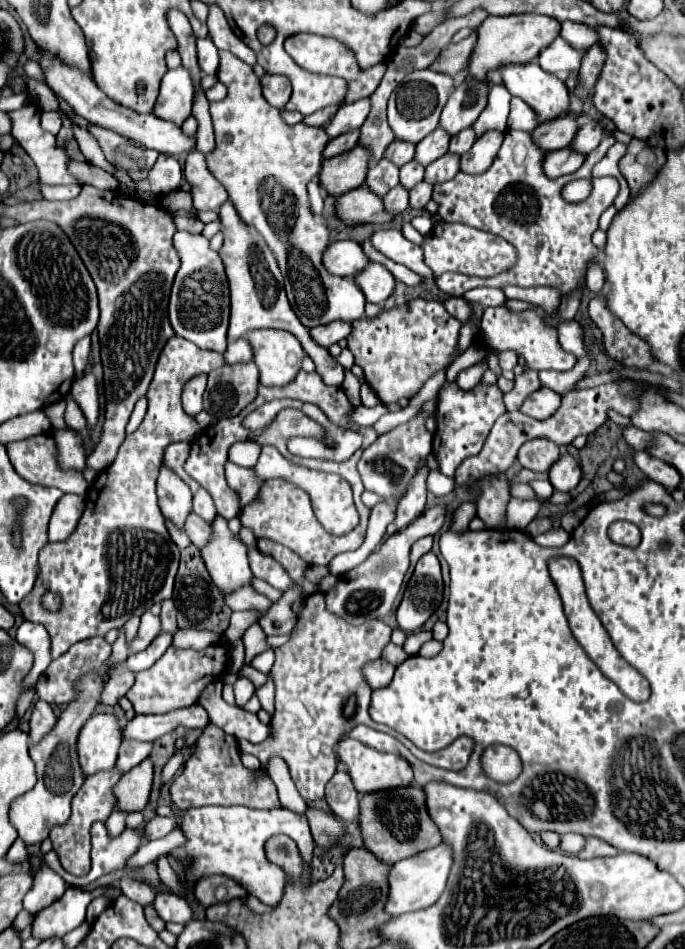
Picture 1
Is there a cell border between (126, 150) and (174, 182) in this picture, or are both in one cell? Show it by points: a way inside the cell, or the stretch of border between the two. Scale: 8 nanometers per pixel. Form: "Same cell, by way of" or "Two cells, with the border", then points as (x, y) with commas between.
Two cells, with the border (133, 181), (146, 178), (148, 172), (150, 171), (150, 168), (154, 166), (154, 164), (156, 163), (159, 154)

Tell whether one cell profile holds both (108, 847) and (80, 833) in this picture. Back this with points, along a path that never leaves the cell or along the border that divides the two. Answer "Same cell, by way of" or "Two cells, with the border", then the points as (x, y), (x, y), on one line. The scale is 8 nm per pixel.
Two cells, with the border (54, 849), (62, 868), (66, 872), (74, 874), (74, 876), (85, 876), (91, 868), (90, 830), (92, 824), (97, 821), (105, 821)

